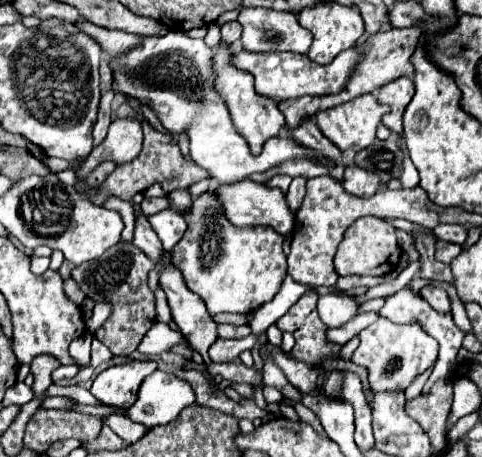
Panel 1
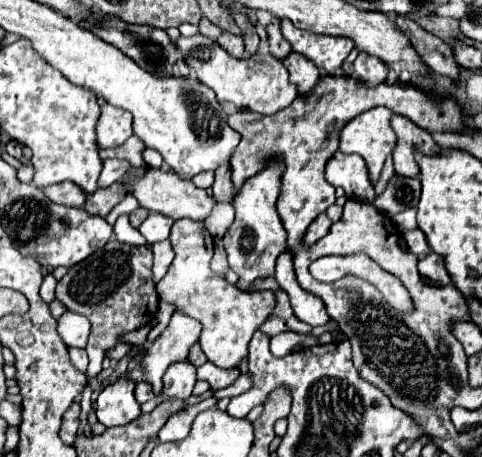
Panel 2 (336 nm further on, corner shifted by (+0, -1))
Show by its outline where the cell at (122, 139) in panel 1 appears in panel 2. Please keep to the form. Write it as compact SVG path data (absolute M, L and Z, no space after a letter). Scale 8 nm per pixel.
M105 103L101 107L101 115L97 121L97 145L101 149L117 147L125 143L131 135L133 135L131 115L125 109Z

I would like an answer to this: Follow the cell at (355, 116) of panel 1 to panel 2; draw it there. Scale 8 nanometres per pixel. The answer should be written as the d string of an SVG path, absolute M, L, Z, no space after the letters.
M371 109L341 129L339 149L343 153L357 153L367 161L369 179L373 185L379 181L385 159L393 153L397 143L397 137L389 125L391 115L393 113L389 113L389 109Z

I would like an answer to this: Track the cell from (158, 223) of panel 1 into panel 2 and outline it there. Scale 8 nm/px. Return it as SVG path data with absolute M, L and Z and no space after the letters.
M149 213L147 219L141 223L139 231L147 239L147 243L153 245L153 243L163 241L163 239L169 237L171 225L173 225L173 219L171 217L165 217L161 213Z

